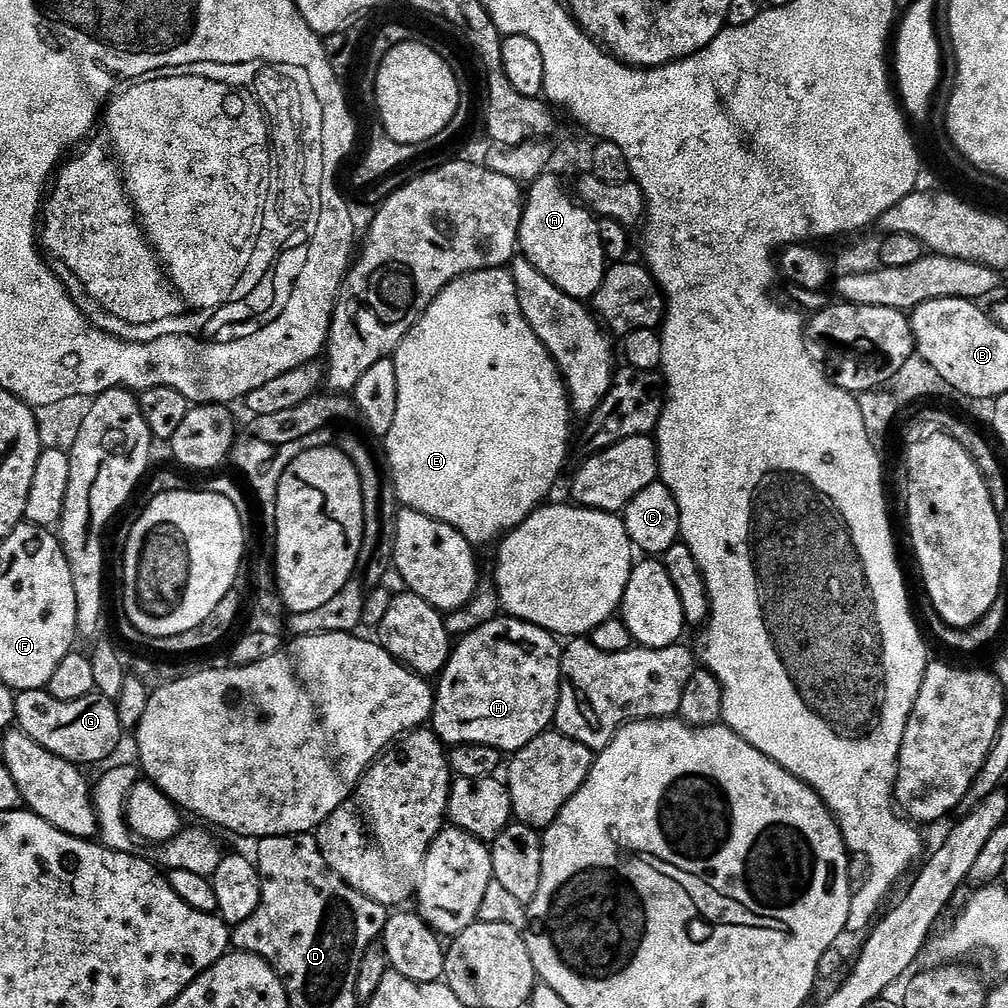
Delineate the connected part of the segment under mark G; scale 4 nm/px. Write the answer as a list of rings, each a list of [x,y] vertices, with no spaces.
[[[42,688],[16,692],[16,724],[19,731],[38,742],[38,746],[77,766],[100,764],[110,759],[122,738],[116,701],[98,691],[73,700],[59,700]]]

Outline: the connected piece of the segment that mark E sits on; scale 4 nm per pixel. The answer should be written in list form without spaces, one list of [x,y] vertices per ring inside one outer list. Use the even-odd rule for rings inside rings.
[[[504,266],[483,268],[459,276],[457,280],[446,285],[434,298],[432,305],[423,309],[419,320],[397,346],[394,361],[397,372],[397,413],[394,414],[393,425],[383,437],[382,443],[388,451],[388,468],[392,471],[390,483],[396,487],[400,504],[404,508],[412,508],[440,520],[451,528],[457,528],[474,546],[488,544],[491,540],[499,541],[551,497],[548,495],[560,476],[560,467],[563,466],[564,455],[568,452],[568,416],[570,417],[570,401],[564,379],[560,377],[552,355],[548,353],[546,346],[542,346],[534,330],[530,330],[518,306],[511,271]]]

